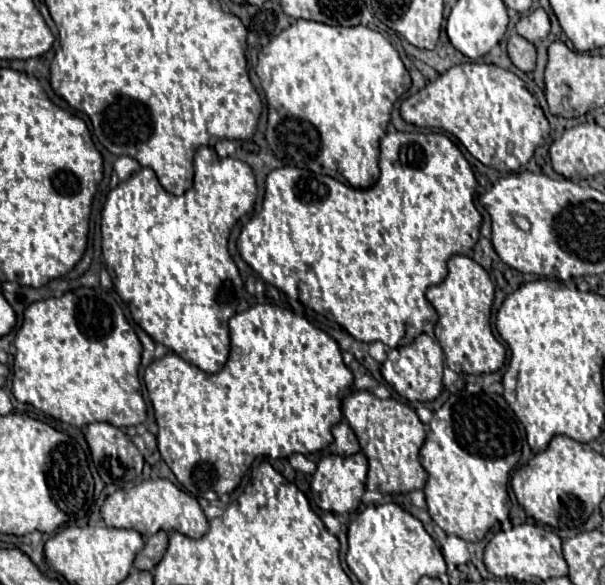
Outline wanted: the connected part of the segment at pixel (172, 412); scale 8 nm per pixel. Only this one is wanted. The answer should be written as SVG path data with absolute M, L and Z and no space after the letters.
M256 304L236 314L230 320L230 340L230 358L216 374L200 372L174 352L154 360L144 372L144 382L160 428L158 450L184 490L206 500L216 500L232 492L256 456L288 458L296 452L312 454L324 450L334 440L330 430L342 420L342 398L354 378L350 368L342 362L336 340L288 308Z

